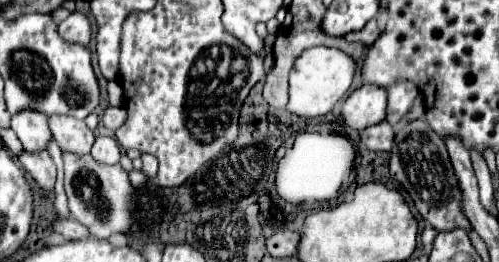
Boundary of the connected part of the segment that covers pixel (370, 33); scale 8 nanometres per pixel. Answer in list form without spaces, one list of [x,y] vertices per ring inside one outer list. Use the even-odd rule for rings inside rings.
[[[369,20],[369,24],[365,24],[365,28],[363,30],[359,30],[359,32],[349,32],[347,36],[345,36],[345,40],[347,42],[361,42],[365,48],[371,48],[379,38],[381,38],[381,28],[377,26],[377,22],[375,20]]]

